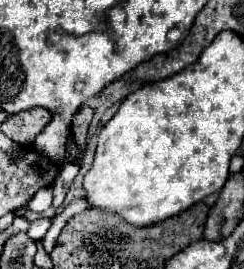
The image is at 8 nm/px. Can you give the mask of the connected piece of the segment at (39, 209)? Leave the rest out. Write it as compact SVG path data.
M45 187L41 191L37 191L37 195L33 195L33 199L27 205L31 211L35 213L43 213L51 207L51 187Z

